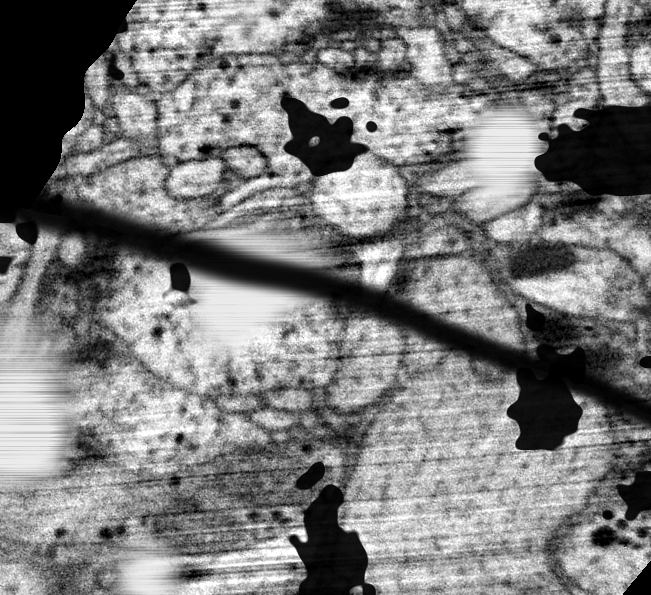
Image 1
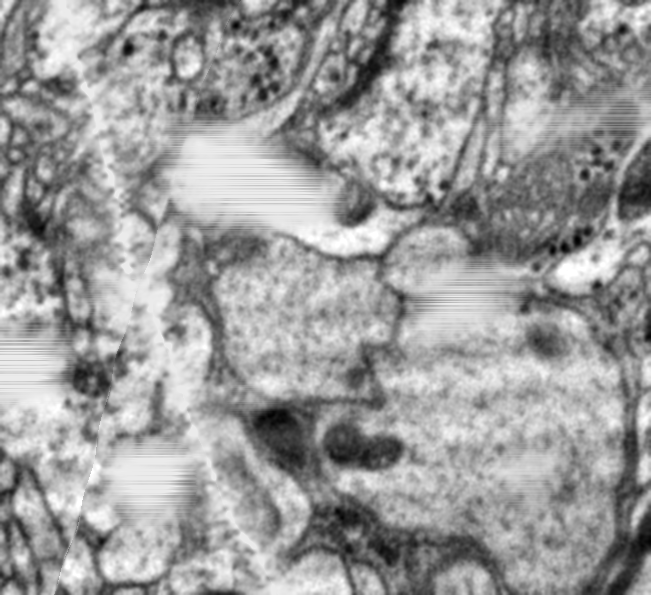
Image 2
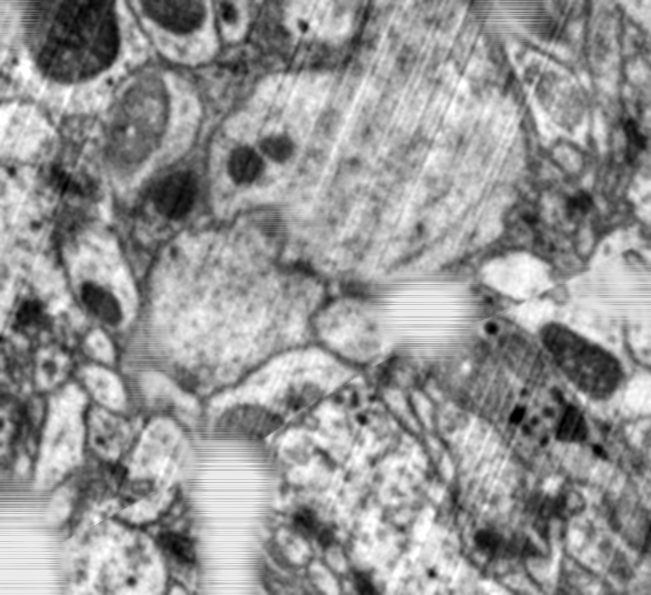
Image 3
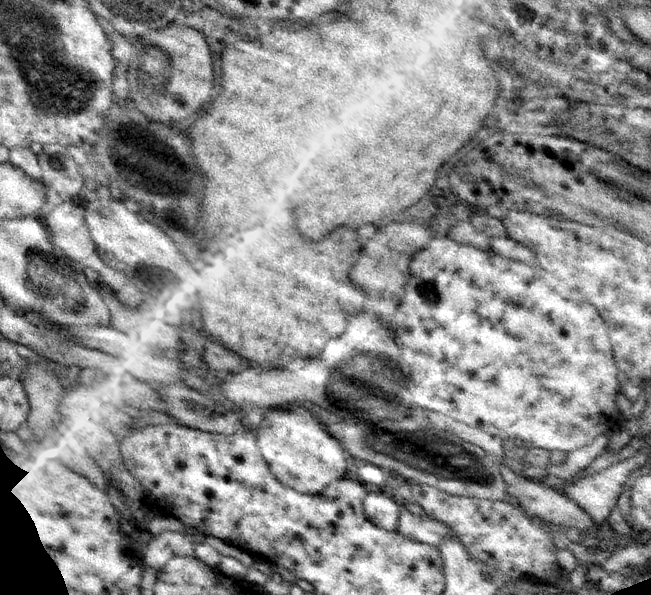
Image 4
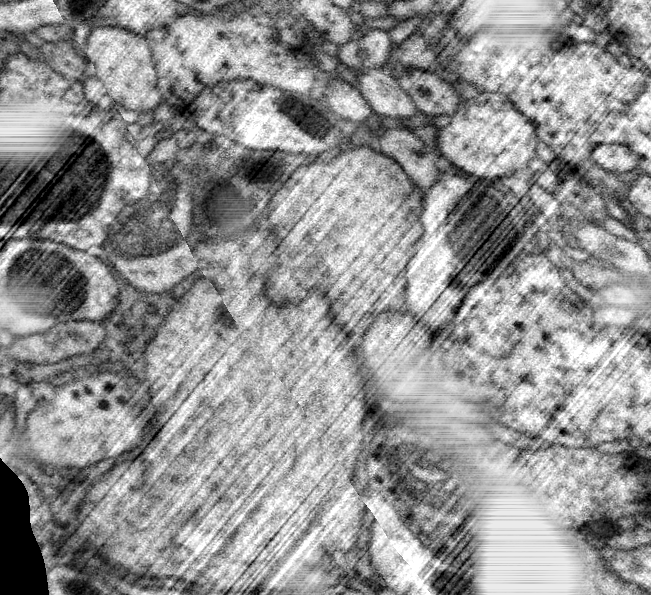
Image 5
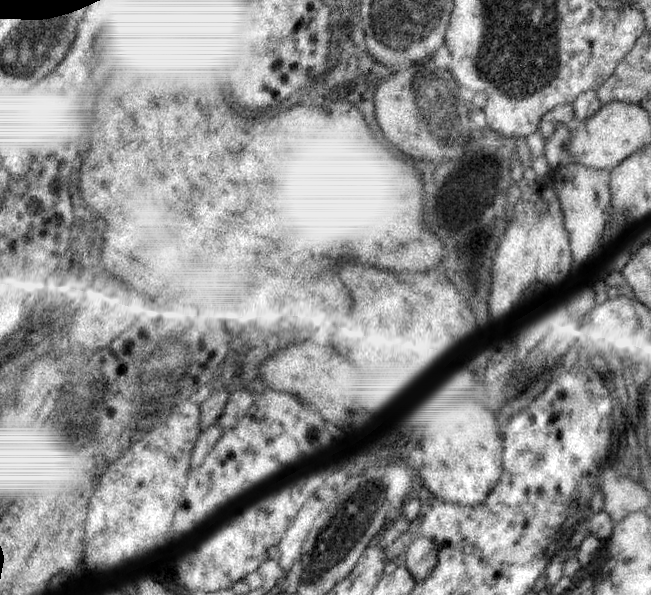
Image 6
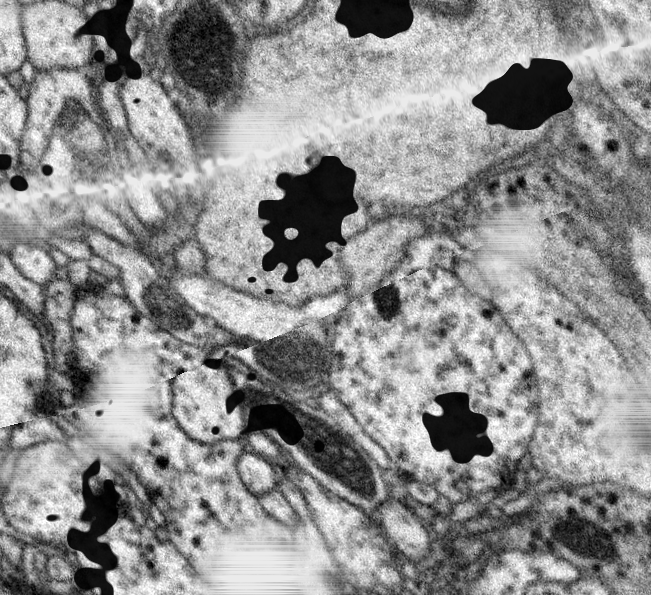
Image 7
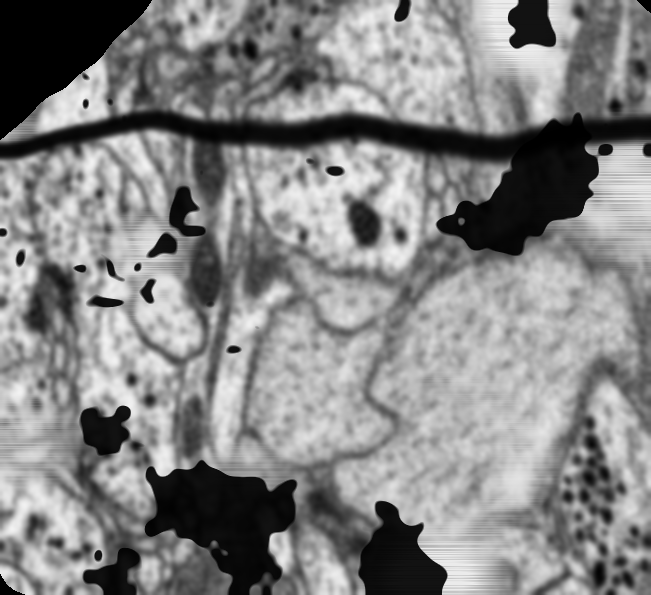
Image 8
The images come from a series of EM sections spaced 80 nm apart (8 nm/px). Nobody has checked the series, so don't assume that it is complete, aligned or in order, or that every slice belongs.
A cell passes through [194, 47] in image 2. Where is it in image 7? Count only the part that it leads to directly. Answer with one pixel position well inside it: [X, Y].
[257, 478]

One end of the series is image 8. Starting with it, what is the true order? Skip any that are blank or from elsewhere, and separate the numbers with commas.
8, 7, 4, 6, 1, 5, 3, 2

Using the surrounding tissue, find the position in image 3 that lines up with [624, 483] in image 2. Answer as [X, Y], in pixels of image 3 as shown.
[509, 60]

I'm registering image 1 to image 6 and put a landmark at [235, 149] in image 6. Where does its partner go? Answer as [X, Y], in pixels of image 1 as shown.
[509, 523]

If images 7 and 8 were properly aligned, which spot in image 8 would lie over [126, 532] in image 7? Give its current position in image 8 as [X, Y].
[22, 300]

